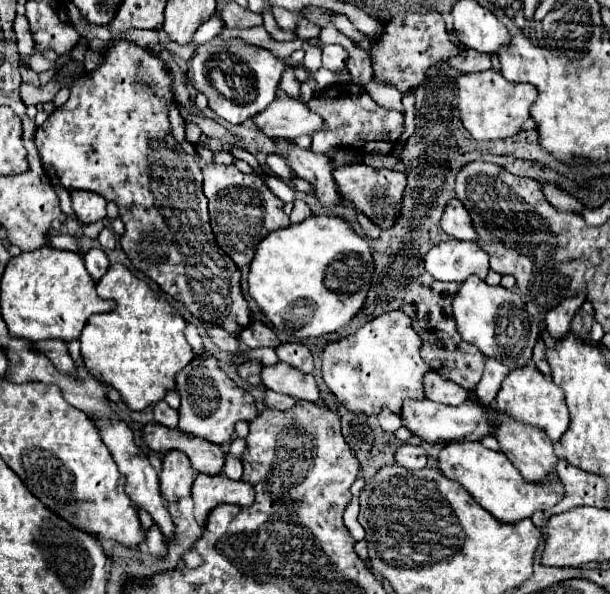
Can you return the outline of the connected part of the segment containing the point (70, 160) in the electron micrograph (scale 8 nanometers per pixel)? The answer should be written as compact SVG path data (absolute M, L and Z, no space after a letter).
M115 38L113 44L115 46L111 46L109 50L103 52L103 60L97 66L97 70L85 72L83 76L73 80L73 84L69 88L69 100L61 108L57 108L47 118L47 122L43 126L37 128L37 150L39 150L41 162L51 164L55 168L55 172L59 174L61 184L67 190L93 190L93 192L101 194L105 200L113 200L119 206L121 220L125 224L125 234L121 236L121 246L123 246L125 254L131 258L131 262L137 270L141 270L151 280L155 280L167 294L171 294L175 300L183 302L187 308L189 306L203 306L203 310L201 310L203 320L209 320L213 324L223 326L225 330L229 330L233 334L239 334L239 330L243 326L247 326L247 322L251 322L249 304L247 304L247 300L243 298L243 292L241 292L241 272L235 266L235 262L215 242L215 236L213 236L213 230L211 230L211 224L209 224L207 198L203 194L203 174L201 174L201 166L199 166L199 154L197 154L197 148L185 138L185 120L179 112L179 104L175 102L171 70L159 58L157 52L149 52L147 48L137 46L137 44L133 44L125 38Z

